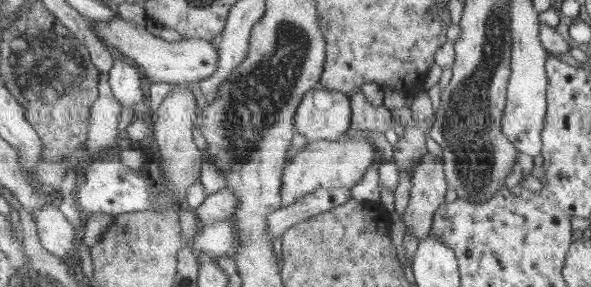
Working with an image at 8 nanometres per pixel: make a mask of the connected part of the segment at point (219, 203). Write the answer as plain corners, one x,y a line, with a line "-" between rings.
224,187
206,196
196,213
202,224
222,223
231,219
238,210
239,197

